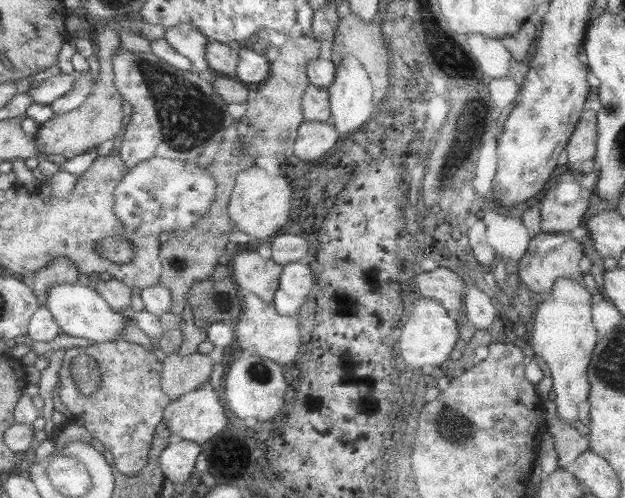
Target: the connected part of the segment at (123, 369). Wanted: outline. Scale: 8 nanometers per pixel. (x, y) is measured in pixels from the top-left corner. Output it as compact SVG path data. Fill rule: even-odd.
M118 339L106 343L96 343L88 347L72 347L65 351L58 372L60 381L60 401L68 411L78 417L92 437L98 438L112 453L116 469L125 476L135 476L146 467L148 451L156 426L163 422L164 408L171 403L161 386L160 362L152 351L140 344Z

